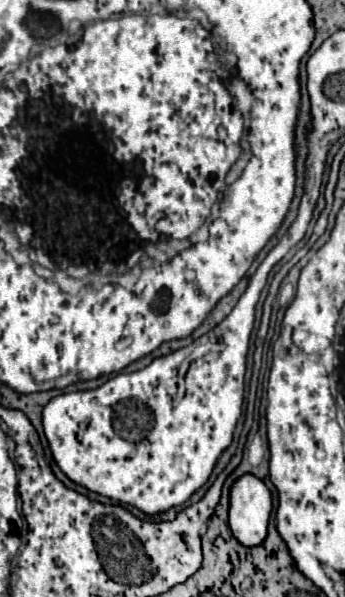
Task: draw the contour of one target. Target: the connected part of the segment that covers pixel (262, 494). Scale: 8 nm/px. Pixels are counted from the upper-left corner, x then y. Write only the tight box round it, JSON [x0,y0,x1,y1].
[229,474,271,546]

